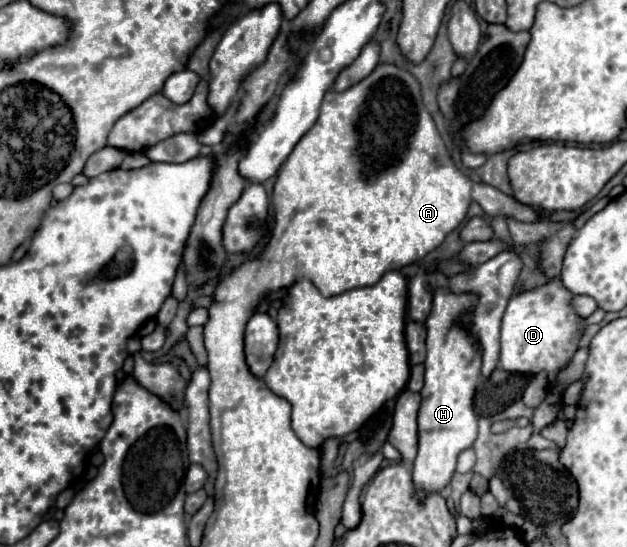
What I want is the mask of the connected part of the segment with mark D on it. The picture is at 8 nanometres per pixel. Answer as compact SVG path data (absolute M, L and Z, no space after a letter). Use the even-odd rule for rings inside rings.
M560 278L530 292L512 296L502 318L502 350L498 366L522 374L538 374L540 370L546 370L550 386L554 386L554 374L570 362L584 330L584 318L570 308L570 298L572 294L562 286Z

